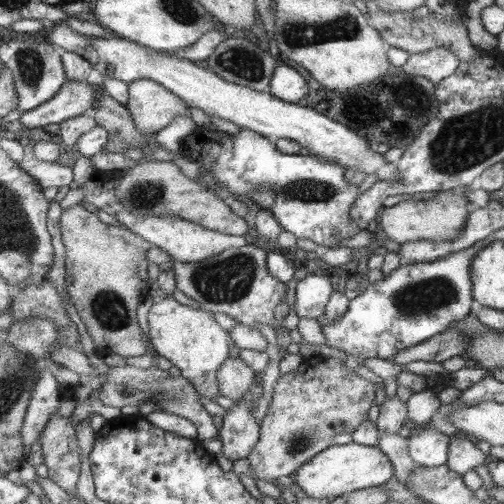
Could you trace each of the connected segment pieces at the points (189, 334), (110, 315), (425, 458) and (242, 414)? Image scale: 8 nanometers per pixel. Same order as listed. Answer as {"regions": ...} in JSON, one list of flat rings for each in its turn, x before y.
{"regions":[[[163,296,155,299,149,310,147,320,148,336,150,336,155,353,168,358,176,368,179,368,181,375,188,379,188,382,199,394,208,397,212,401,214,398,221,396,217,372,228,360,230,344,228,344,228,331,220,327,220,324,214,319,214,315,206,311,194,310,193,307,188,308,188,306,176,301,174,297]],[[82,203,63,209,63,215,59,220,62,240,66,249,65,285,71,295,78,314,81,316,86,330,95,342,98,359,107,355,118,354,125,358,140,357,148,352,144,334,136,322,136,308,146,290,146,278,148,278,148,261,146,250,151,243,146,242,131,230,123,227,104,224,96,218,96,214,88,212]],[[423,428,406,438,406,452,420,467,448,464,450,435,433,428]],[[262,383,252,387,240,401,226,409,219,440,222,441,225,458,230,461,246,459,258,442,261,426,256,422,254,408,262,398]]]}

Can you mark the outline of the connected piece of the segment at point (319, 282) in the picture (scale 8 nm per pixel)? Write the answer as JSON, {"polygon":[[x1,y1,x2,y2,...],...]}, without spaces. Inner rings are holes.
{"polygon":[[307,274,296,284,294,312,299,318,318,318,324,314,326,302,331,298,332,288,330,280,324,275]]}

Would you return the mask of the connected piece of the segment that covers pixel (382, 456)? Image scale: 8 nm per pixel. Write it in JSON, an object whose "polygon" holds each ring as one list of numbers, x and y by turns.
{"polygon":[[356,444,333,445,295,471,294,480,306,497,331,499,349,495,353,491,382,487,394,478,394,466,390,458,376,446]]}

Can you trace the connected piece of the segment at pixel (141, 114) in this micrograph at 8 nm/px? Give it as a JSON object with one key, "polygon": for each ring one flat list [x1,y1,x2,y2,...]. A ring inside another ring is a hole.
{"polygon":[[140,79,129,83,125,107,130,111,136,130,142,135,164,130,176,116,188,116,188,104,158,81]]}

